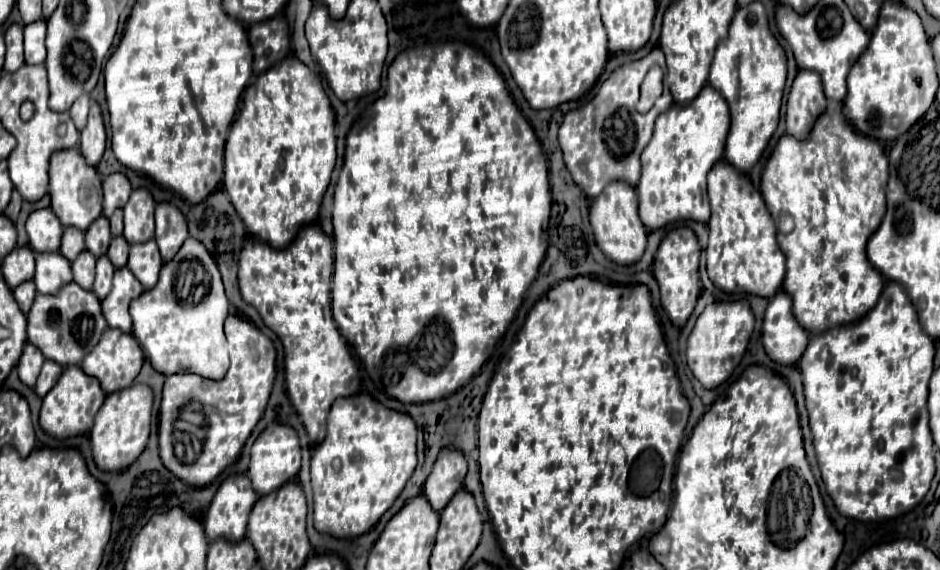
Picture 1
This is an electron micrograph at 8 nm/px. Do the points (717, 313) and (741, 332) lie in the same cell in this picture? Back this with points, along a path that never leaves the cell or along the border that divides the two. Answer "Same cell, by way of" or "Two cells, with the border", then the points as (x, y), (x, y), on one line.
Same cell, by way of (727, 308), (744, 317), (748, 324)

